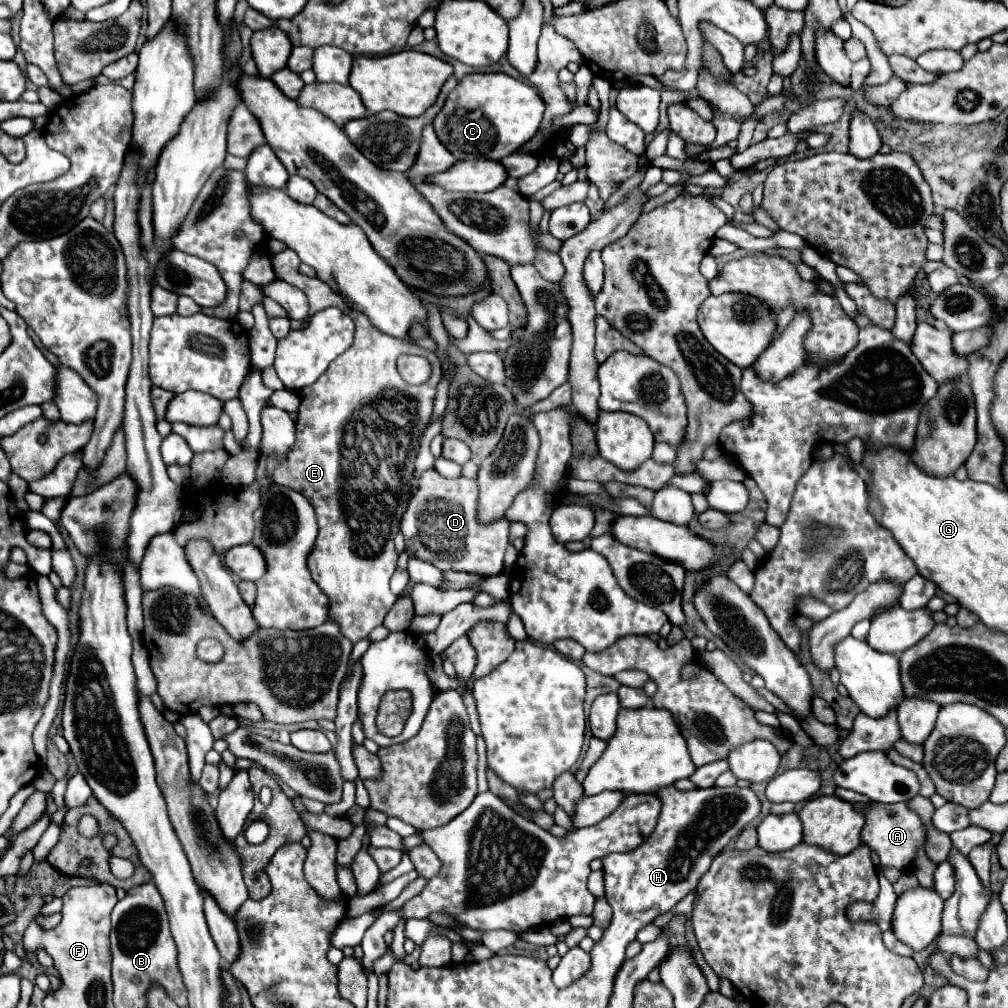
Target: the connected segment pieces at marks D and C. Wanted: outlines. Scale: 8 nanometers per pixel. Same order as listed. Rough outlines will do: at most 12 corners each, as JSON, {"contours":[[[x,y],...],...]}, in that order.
{"contours":[[[420,478],[400,528],[440,570],[498,576],[508,520],[476,524],[476,480]],[[468,74],[434,130],[458,160],[502,160],[538,132],[538,92]]]}

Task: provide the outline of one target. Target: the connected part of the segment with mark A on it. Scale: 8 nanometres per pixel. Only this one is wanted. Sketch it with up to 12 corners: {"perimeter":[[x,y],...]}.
{"perimeter":[[870,804],[864,844],[882,866],[906,870],[924,846],[920,818],[900,804]]}

